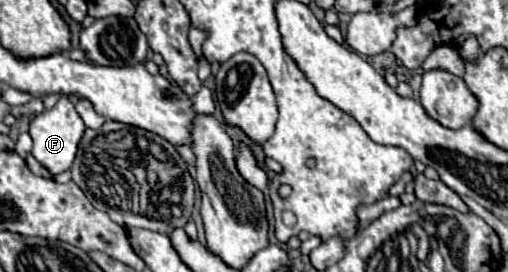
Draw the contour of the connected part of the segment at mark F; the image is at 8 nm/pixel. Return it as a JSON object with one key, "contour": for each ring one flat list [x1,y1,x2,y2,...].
{"contour":[[62,96,58,100,58,104,50,110,44,110,40,114,36,114,30,122,30,136,32,136,32,156,44,166,48,168,54,176,70,170,76,150,78,150,78,142,82,140,84,134,84,122,80,120,80,114,74,108,74,102,70,96]]}

